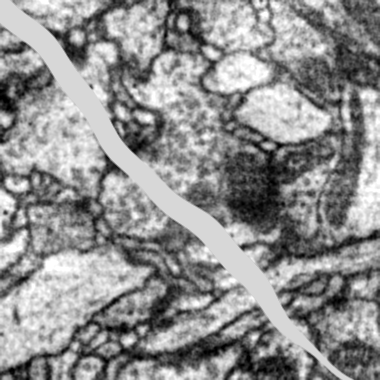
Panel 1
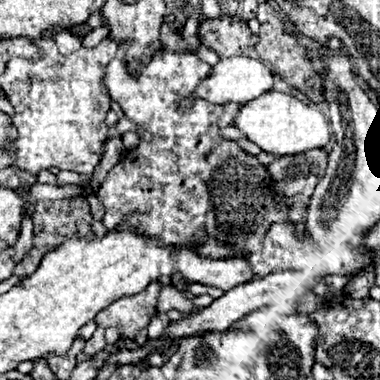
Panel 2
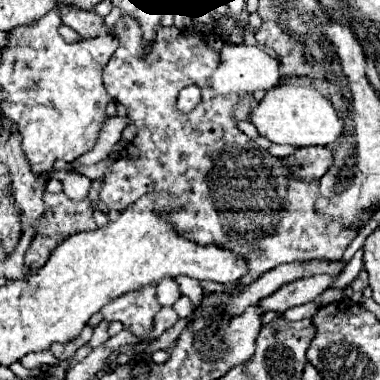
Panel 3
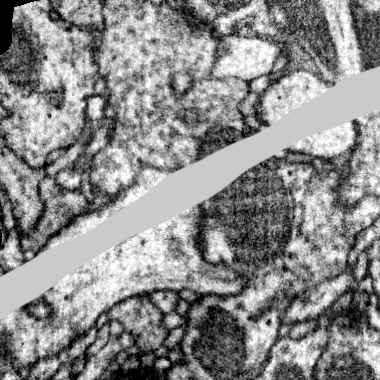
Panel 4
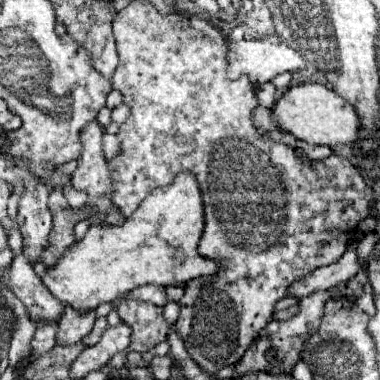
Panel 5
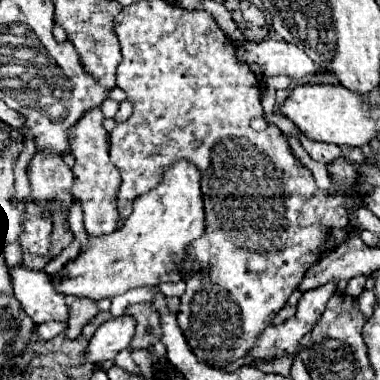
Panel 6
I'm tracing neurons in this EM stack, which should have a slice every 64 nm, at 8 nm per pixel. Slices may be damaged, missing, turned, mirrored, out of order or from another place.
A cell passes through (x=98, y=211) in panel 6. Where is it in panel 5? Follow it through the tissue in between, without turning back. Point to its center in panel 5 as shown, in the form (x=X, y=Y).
(x=93, y=176)

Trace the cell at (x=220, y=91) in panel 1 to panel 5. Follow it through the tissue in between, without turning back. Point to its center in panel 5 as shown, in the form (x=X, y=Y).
(x=262, y=61)

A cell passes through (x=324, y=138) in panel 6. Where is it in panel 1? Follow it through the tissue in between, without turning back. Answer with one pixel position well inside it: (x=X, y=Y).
(x=277, y=111)

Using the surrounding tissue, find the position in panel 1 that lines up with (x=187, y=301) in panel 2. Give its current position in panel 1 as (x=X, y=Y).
(x=186, y=300)

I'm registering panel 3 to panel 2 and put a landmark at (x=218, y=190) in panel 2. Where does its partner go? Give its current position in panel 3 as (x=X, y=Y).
(x=222, y=184)

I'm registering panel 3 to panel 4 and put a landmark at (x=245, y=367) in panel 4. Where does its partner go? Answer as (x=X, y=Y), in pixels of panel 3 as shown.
(x=234, y=348)

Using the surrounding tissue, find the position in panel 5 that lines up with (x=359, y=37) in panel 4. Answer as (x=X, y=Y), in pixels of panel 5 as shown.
(x=370, y=58)

